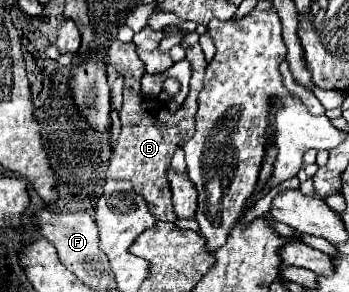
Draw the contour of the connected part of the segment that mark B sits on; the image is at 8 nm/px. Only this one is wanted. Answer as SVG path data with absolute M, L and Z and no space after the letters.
M167 26L163 30L165 30L165 36L183 34L181 46L185 48L187 60L191 62L191 70L193 70L189 96L179 106L179 110L171 112L165 102L157 100L155 96L143 94L141 78L145 74L145 64L137 56L137 46L133 46L133 42L113 40L113 44L109 46L109 62L125 78L125 90L123 90L123 108L119 112L121 132L119 132L119 138L117 138L115 146L113 146L113 156L109 160L107 174L113 180L131 182L135 192L139 192L147 200L147 204L149 204L151 212L157 216L157 220L175 222L177 216L175 216L173 204L171 204L171 188L169 188L169 180L167 180L167 168L171 164L171 156L175 154L175 150L179 146L183 146L195 132L197 96L199 96L199 92L203 88L203 74L205 74L207 60L203 56L201 46L199 46L199 34L197 32L183 32L177 26Z

